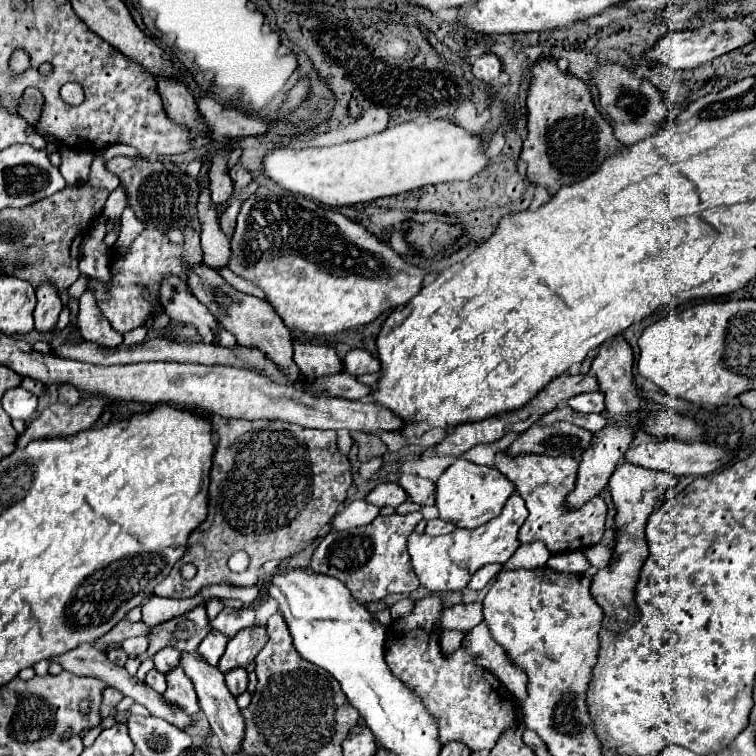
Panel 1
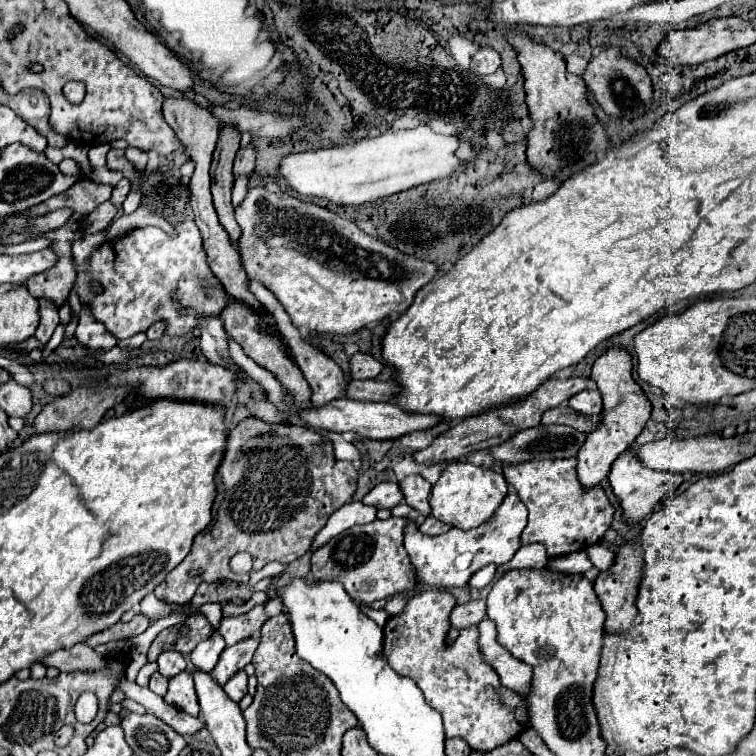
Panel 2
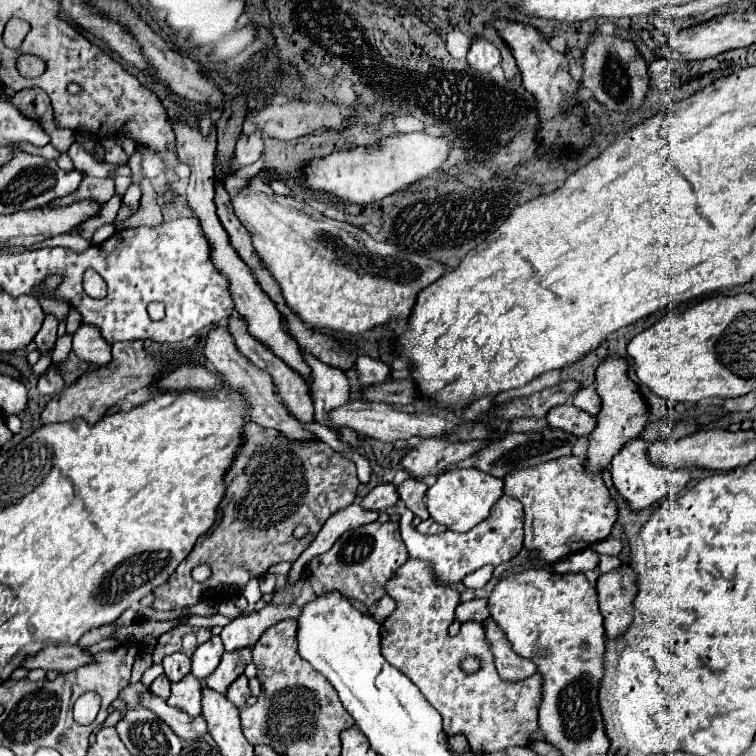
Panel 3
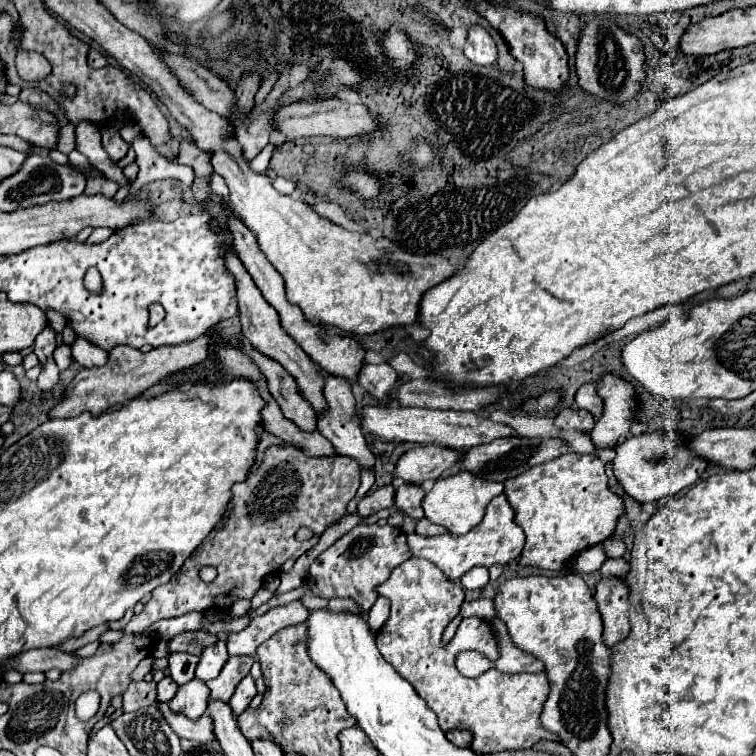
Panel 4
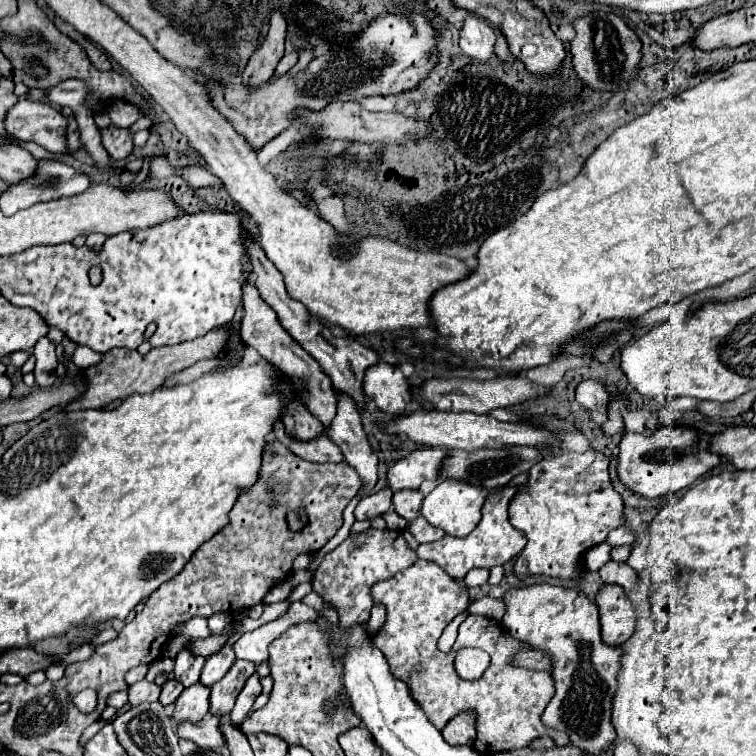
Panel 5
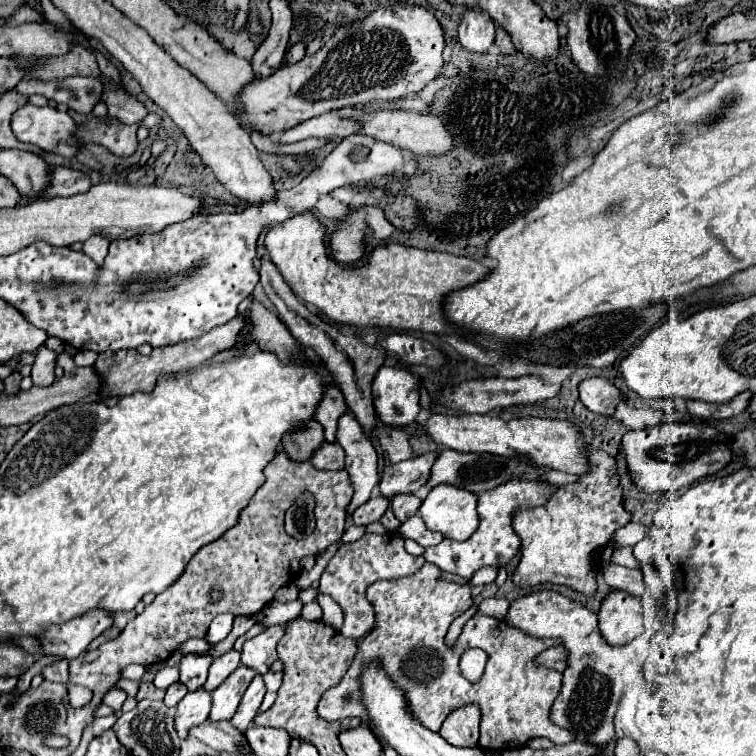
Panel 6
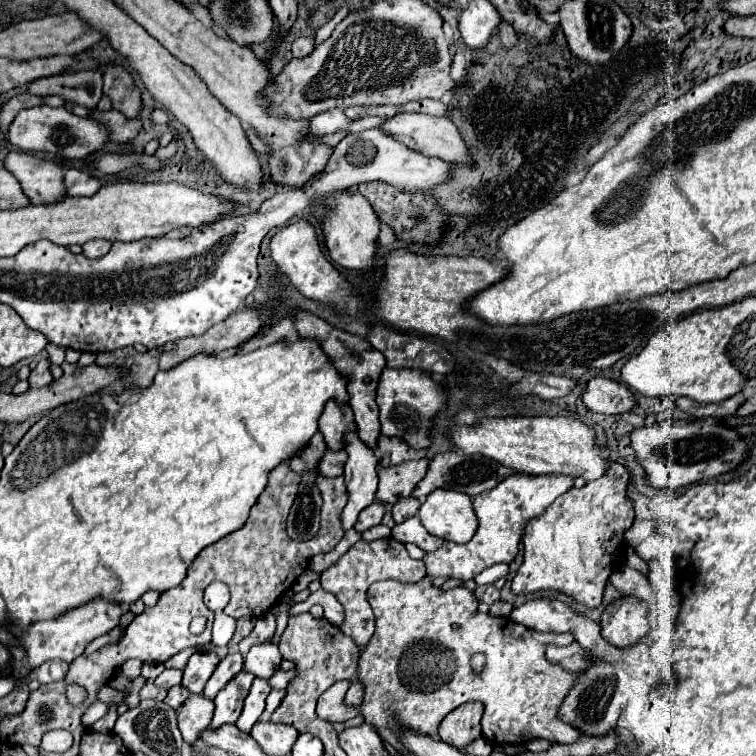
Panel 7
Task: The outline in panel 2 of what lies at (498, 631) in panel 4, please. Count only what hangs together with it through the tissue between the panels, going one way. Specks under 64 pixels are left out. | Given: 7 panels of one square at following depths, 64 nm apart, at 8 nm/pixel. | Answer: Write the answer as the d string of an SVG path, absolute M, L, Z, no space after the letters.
M484 618L478 624L478 630L480 630L478 648L482 658L496 670L496 674L500 676L500 682L506 688L512 688L520 696L526 696L530 692L532 668L516 660L504 646L496 642L496 628L488 618Z

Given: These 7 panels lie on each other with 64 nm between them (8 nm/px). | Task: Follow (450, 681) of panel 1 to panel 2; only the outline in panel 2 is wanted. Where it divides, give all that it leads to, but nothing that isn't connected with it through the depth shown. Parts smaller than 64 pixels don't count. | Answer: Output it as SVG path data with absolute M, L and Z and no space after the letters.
M438 588L408 598L404 612L384 626L384 656L392 670L412 678L426 702L442 714L446 738L462 738L472 750L490 752L528 728L528 704L526 698L502 686L496 672L480 658L476 626L464 628L454 644L444 642L452 608L454 596Z

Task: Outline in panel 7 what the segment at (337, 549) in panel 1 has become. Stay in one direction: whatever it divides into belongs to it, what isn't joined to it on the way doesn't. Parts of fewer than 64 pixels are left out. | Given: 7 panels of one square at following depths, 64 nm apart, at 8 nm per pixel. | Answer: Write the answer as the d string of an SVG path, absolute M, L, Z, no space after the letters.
M388 536L372 542L364 542L364 540L356 542L346 554L340 556L338 562L334 562L330 568L322 572L320 582L322 588L326 592L332 592L338 598L338 602L344 606L346 618L340 630L346 636L350 636L358 646L366 646L374 634L374 614L372 614L372 606L366 600L366 590L370 588L370 584L378 580L390 580L390 578L400 582L416 582L424 574L426 574L424 562L410 558L404 544Z

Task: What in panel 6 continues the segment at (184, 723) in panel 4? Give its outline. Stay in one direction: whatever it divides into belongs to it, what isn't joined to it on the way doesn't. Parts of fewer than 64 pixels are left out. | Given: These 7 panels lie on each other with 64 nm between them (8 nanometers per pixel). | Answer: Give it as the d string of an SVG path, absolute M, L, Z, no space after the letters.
M206 720L204 724L192 728L188 736L194 736L206 746L224 752L238 752L238 744L246 742L244 734L238 732L230 722L212 722L212 720Z

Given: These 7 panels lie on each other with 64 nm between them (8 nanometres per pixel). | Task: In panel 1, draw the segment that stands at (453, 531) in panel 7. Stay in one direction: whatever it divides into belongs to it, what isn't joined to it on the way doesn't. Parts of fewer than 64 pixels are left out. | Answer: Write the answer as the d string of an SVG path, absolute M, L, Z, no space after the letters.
M458 458L436 482L436 506L440 518L454 522L458 528L478 528L502 512L508 498L514 494L514 484L496 468L480 466L470 460Z

